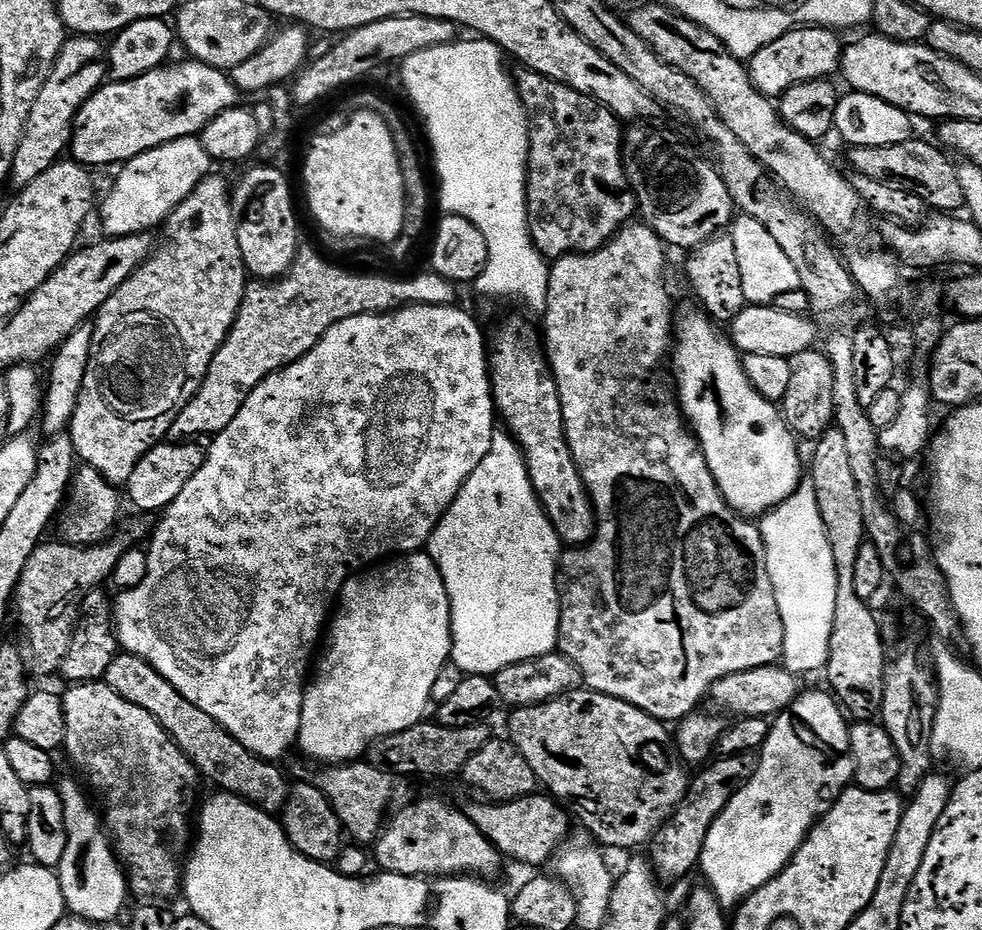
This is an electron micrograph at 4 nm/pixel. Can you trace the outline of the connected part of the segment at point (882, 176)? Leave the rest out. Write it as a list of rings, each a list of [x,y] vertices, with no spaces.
[[[913,138],[898,146],[858,146],[849,151],[848,164],[857,176],[872,178],[874,182],[901,188],[910,194],[918,194],[918,198],[922,198],[922,202],[926,202],[929,209],[937,213],[959,213],[964,208],[964,199],[962,182],[958,182],[956,173],[957,165],[948,161],[947,151],[933,144]]]

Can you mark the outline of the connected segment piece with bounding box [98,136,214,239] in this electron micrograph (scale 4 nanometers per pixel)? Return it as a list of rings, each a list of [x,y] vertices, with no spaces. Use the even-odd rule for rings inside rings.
[[[187,136],[164,143],[154,150],[143,152],[130,159],[119,169],[119,176],[110,192],[105,198],[101,208],[99,205],[98,216],[104,230],[103,235],[112,239],[114,237],[128,237],[136,233],[149,233],[152,228],[161,227],[168,219],[170,213],[200,185],[205,177],[211,175],[214,161],[202,146],[199,137]]]

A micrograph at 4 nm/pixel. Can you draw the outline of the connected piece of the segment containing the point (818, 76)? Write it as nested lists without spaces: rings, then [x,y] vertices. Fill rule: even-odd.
[[[791,28],[786,34],[782,34],[782,38],[762,46],[758,54],[750,57],[746,64],[748,77],[761,95],[769,98],[779,98],[786,90],[804,82],[828,80],[840,72],[842,43],[836,36],[839,35],[830,28]]]

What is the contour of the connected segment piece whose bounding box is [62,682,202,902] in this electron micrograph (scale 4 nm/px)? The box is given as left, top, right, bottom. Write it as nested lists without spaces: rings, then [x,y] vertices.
[[[103,682],[72,684],[69,689],[69,692],[63,693],[62,696],[64,713],[66,714],[66,738],[64,739],[63,751],[68,752],[73,766],[84,775],[85,781],[83,780],[83,783],[93,793],[96,791],[100,795],[101,802],[104,803],[104,808],[102,807],[104,827],[109,837],[114,841],[116,859],[120,861],[124,874],[128,878],[128,891],[140,902],[168,902],[168,899],[175,892],[177,895],[182,888],[184,865],[190,852],[190,841],[194,836],[193,829],[188,829],[188,811],[192,808],[192,791],[195,790],[196,783],[201,783],[202,777],[190,762],[190,758],[186,758],[184,751],[172,741],[170,734],[166,734],[166,730],[162,730],[162,726],[156,721],[154,714],[146,714],[146,710],[142,710],[142,706],[134,706],[130,702],[126,702],[126,698],[114,694],[114,690],[110,690],[110,686]]]

